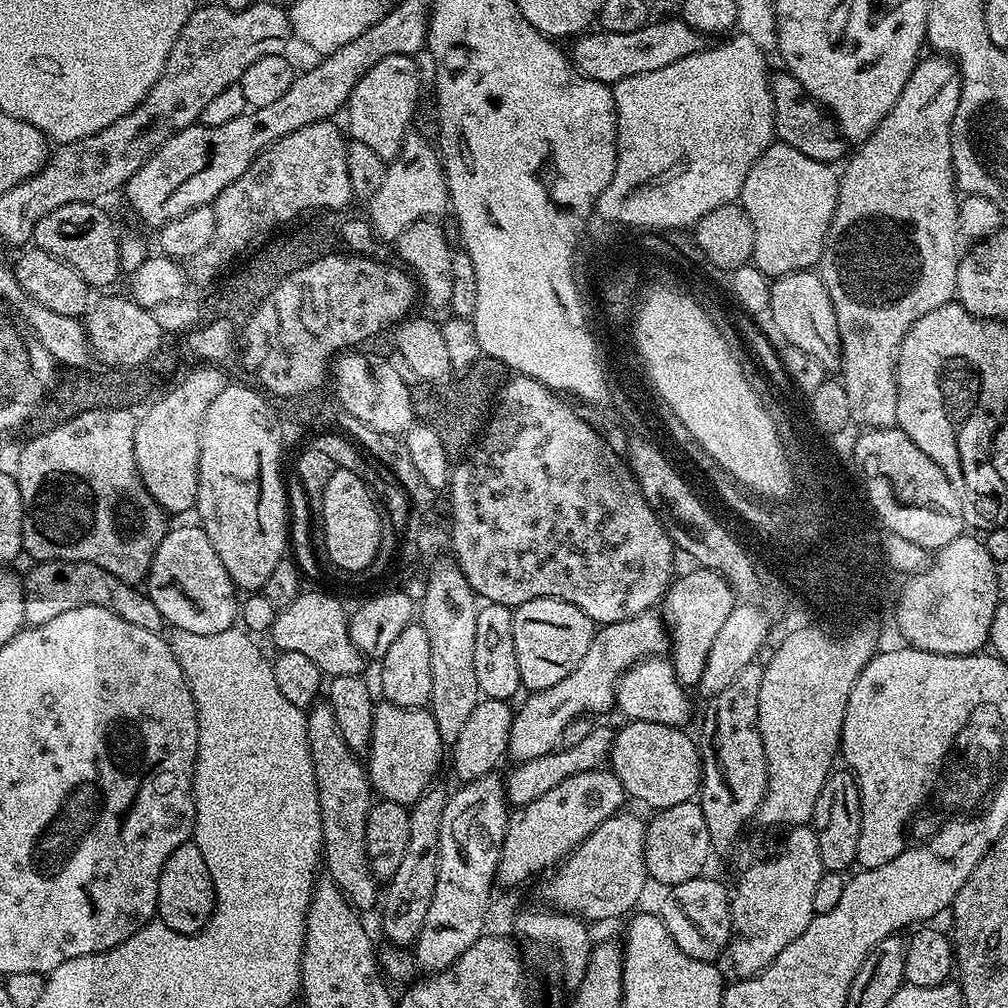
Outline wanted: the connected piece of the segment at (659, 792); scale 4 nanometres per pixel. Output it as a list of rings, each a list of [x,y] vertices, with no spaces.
[[[628,720],[621,732],[612,737],[612,754],[610,770],[624,784],[625,793],[644,804],[649,804],[652,810],[678,806],[678,802],[696,800],[700,791],[700,749],[697,741],[692,740],[679,727],[658,722],[642,722]]]

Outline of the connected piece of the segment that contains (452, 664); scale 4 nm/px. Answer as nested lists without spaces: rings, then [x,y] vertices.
[[[447,558],[441,564],[436,564],[428,572],[428,581],[424,584],[424,601],[418,604],[418,620],[423,624],[430,638],[430,711],[434,722],[438,722],[440,741],[445,746],[458,742],[458,734],[462,734],[462,726],[474,714],[474,706],[482,699],[478,677],[474,674],[474,626],[478,611],[478,597],[470,586],[466,574],[460,569],[455,559]]]

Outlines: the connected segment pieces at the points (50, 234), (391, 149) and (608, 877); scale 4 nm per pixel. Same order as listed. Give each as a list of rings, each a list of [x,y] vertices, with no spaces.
[[[74,202],[58,206],[46,218],[38,222],[32,240],[35,247],[46,250],[46,254],[56,256],[66,262],[88,283],[89,289],[108,288],[122,276],[120,270],[120,236],[116,224],[100,209],[99,203],[83,204]]]
[[[391,56],[382,58],[378,66],[374,66],[367,74],[360,79],[358,86],[350,94],[346,105],[348,112],[348,128],[352,140],[363,142],[365,146],[370,146],[385,161],[391,162],[402,150],[404,140],[410,134],[408,128],[412,124],[412,115],[416,112],[416,103],[420,100],[420,72],[416,69],[417,61],[410,56]]]
[[[628,811],[606,818],[551,873],[543,900],[549,909],[579,916],[585,922],[616,920],[633,911],[631,908],[639,902],[650,877],[644,861],[645,821]]]

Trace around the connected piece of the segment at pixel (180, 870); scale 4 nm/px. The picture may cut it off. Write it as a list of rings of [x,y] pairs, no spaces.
[[[194,842],[178,846],[178,850],[174,850],[170,858],[166,858],[158,882],[156,911],[159,923],[170,926],[170,930],[184,936],[192,936],[208,925],[214,905],[216,895],[212,889],[210,870],[206,870],[206,862],[202,859],[202,850],[198,850]]]

